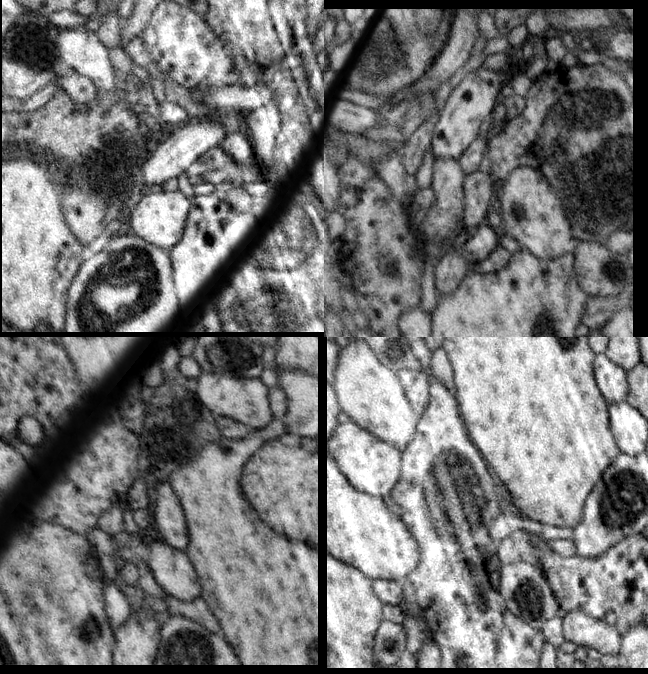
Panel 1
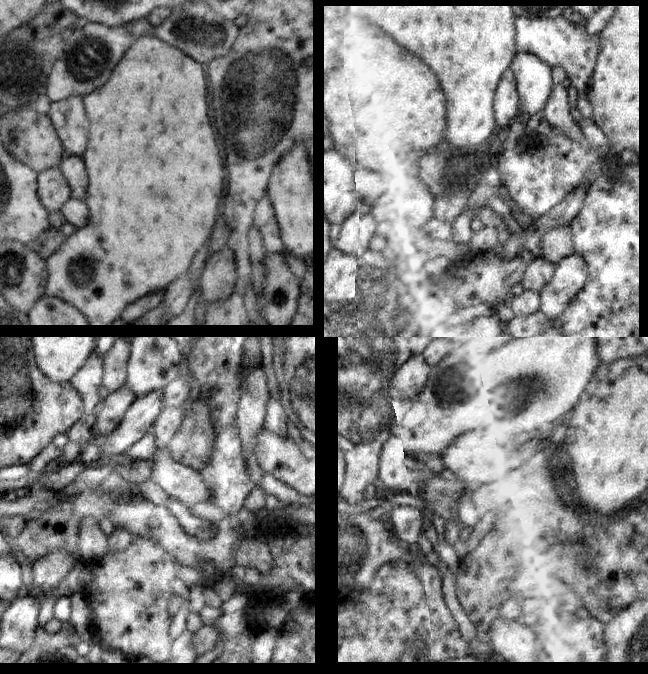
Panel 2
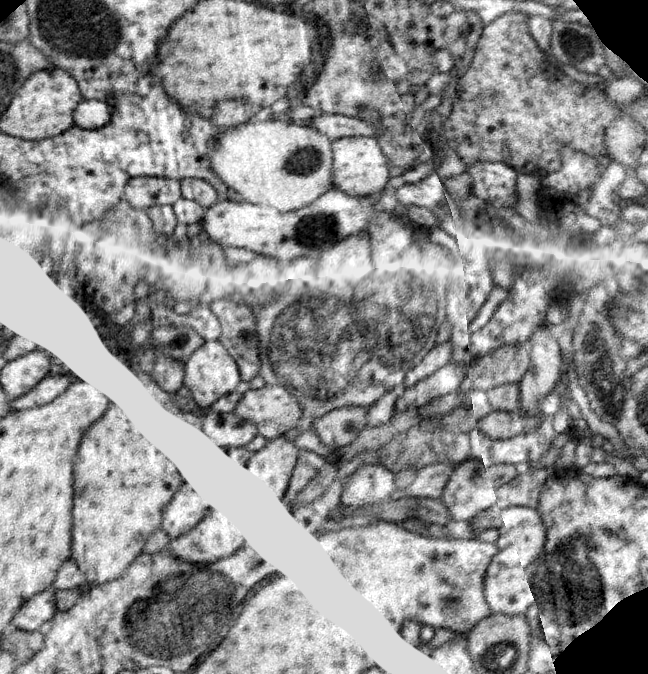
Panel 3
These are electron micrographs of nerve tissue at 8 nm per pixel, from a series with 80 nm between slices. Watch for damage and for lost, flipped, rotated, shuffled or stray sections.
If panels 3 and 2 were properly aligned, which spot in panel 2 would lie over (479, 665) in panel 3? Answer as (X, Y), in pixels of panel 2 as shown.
(15, 248)

